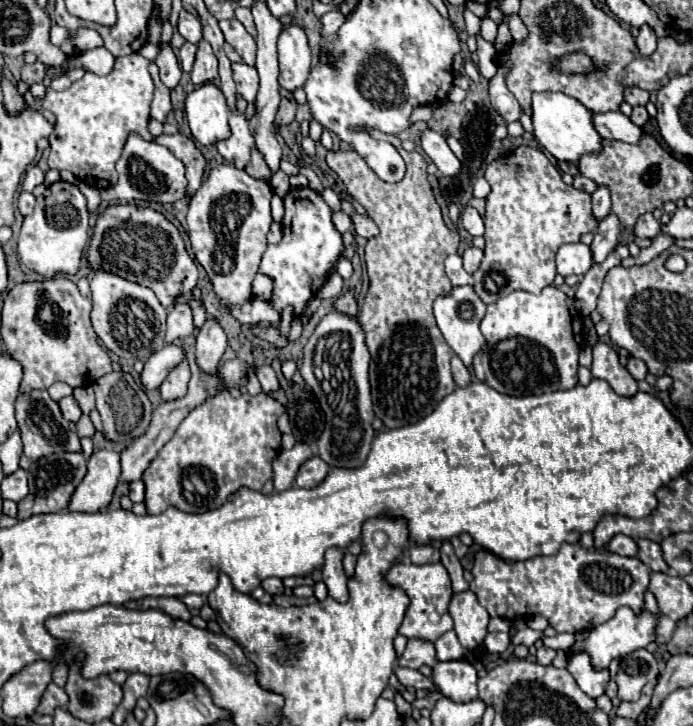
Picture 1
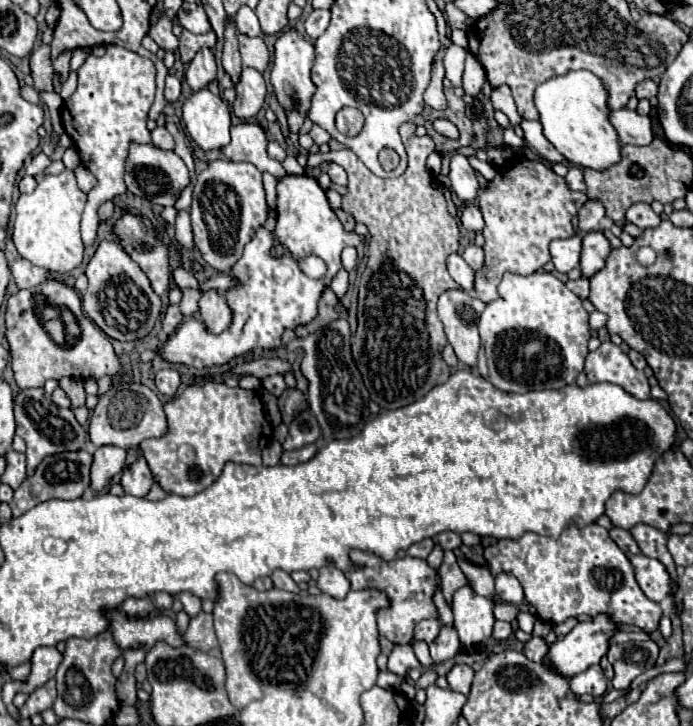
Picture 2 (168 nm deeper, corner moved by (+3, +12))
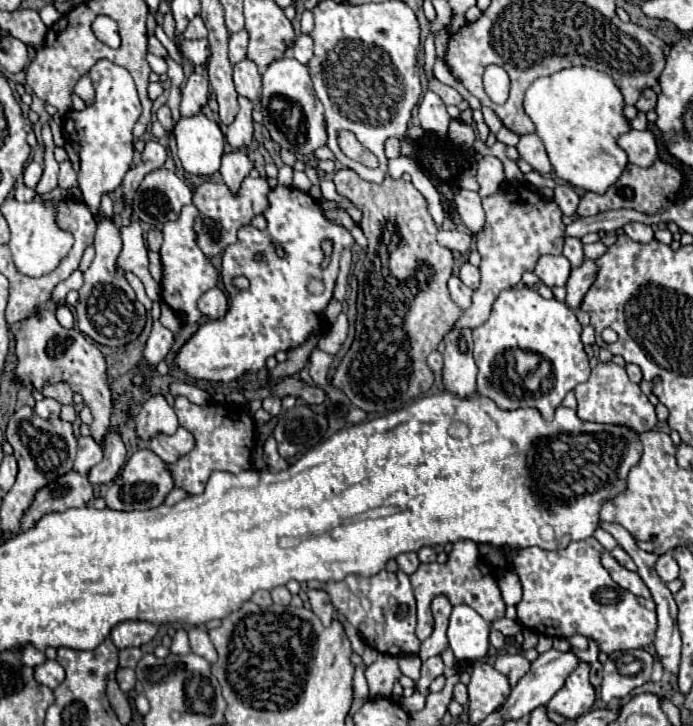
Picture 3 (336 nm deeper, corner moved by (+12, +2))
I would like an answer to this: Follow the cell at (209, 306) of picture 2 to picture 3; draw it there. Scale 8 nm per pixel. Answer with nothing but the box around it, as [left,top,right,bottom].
[198,288,228,320]

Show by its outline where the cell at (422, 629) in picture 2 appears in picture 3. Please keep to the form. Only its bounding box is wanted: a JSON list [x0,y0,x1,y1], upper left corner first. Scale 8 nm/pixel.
[410,540,506,640]

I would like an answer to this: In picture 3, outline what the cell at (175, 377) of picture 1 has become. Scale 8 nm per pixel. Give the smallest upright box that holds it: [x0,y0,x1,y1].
[136,396,178,442]

